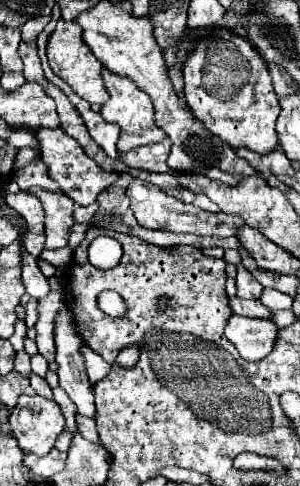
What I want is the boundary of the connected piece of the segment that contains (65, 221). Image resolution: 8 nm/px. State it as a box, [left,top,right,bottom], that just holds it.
[27,187,73,249]

